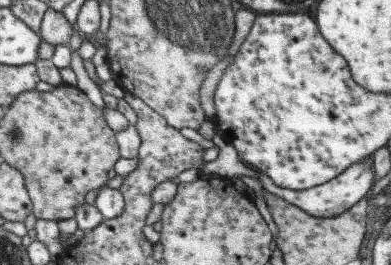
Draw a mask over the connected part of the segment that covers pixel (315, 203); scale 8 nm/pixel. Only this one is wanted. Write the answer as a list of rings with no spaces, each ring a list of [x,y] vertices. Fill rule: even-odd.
[[[354,162],[347,169],[339,173],[339,175],[333,177],[333,179],[321,185],[315,185],[309,189],[292,190],[277,187],[261,172],[258,172],[257,179],[260,180],[264,190],[302,209],[305,213],[320,218],[335,217],[337,214],[343,213],[346,209],[349,209],[349,207],[364,197],[369,189],[371,189],[374,182],[371,162]]]

